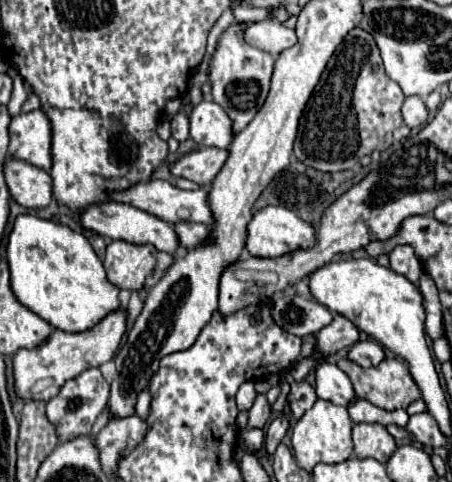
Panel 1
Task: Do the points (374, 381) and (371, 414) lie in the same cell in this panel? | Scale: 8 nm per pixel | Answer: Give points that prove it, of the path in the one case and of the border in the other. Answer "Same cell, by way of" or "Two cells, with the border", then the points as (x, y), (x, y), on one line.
Two cells, with the border (355, 396), (367, 399), (376, 407), (386, 411), (395, 411), (396, 409), (407, 410)

